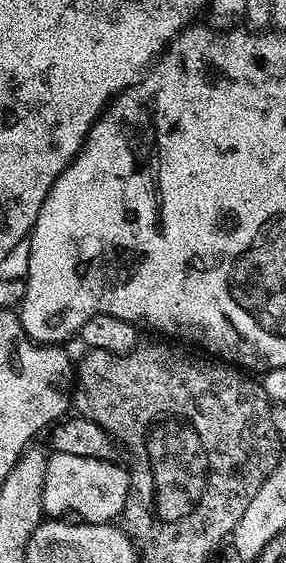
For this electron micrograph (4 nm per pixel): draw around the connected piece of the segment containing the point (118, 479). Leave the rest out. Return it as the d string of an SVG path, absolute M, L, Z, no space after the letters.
M52 452L48 458L42 502L49 517L64 518L73 512L73 517L89 524L106 524L115 521L126 506L129 473L124 472L112 460L84 458L78 454Z

